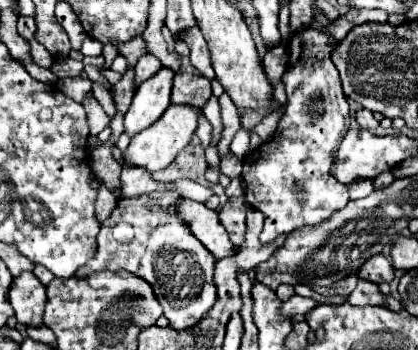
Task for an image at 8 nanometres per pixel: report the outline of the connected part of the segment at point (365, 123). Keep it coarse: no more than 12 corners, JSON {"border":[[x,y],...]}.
{"border":[[357,110],[355,118],[361,128],[373,130],[379,122],[369,110]]}

